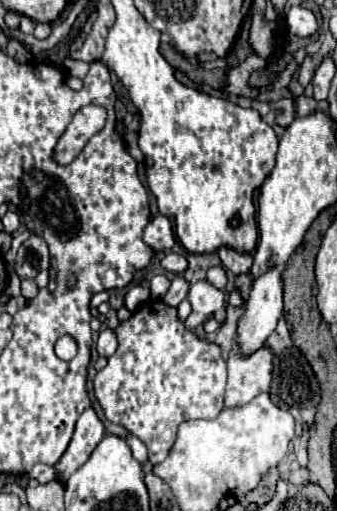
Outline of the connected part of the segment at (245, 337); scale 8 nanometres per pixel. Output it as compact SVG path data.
M270 266L252 284L244 314L238 322L236 340L244 354L252 354L264 346L270 332L282 316L282 270Z

